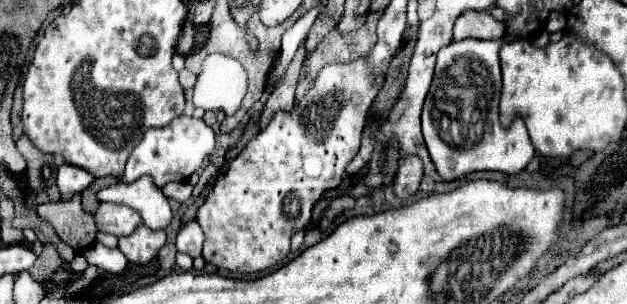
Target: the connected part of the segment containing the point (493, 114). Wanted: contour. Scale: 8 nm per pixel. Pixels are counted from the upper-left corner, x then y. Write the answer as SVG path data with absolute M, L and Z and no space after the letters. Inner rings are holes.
M506 32L500 40L452 42L438 54L434 80L422 110L422 134L436 172L446 182L478 170L518 174L536 154L520 118L516 118L510 128L502 128L498 120L498 98L502 88L498 52L508 40L518 40L518 36ZM446 128L452 142L446 142Z

